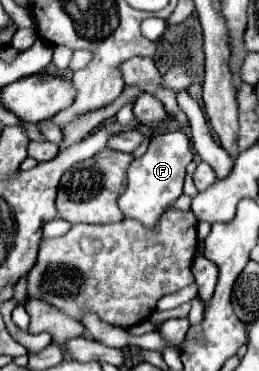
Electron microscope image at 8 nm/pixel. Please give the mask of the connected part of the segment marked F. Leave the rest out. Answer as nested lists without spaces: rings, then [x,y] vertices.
[[[170,131],[170,133],[162,133],[162,135],[156,135],[152,137],[150,141],[150,147],[148,151],[140,157],[140,159],[134,159],[128,167],[128,183],[126,183],[126,189],[124,193],[118,197],[118,205],[124,213],[124,217],[128,219],[134,219],[138,223],[142,223],[144,227],[148,229],[154,229],[160,215],[172,207],[172,203],[182,195],[182,185],[184,185],[184,175],[186,175],[186,165],[194,159],[194,151],[192,151],[192,145],[190,145],[190,137],[184,133],[184,131]]]

